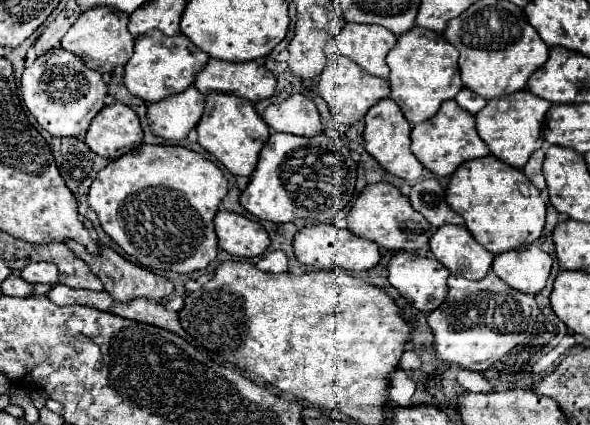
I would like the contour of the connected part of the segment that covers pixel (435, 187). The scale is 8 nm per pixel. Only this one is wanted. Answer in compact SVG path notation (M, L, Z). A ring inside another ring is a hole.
M419 180L415 186L411 186L409 200L413 208L421 212L435 228L445 224L463 224L461 216L447 206L445 190L437 180Z

